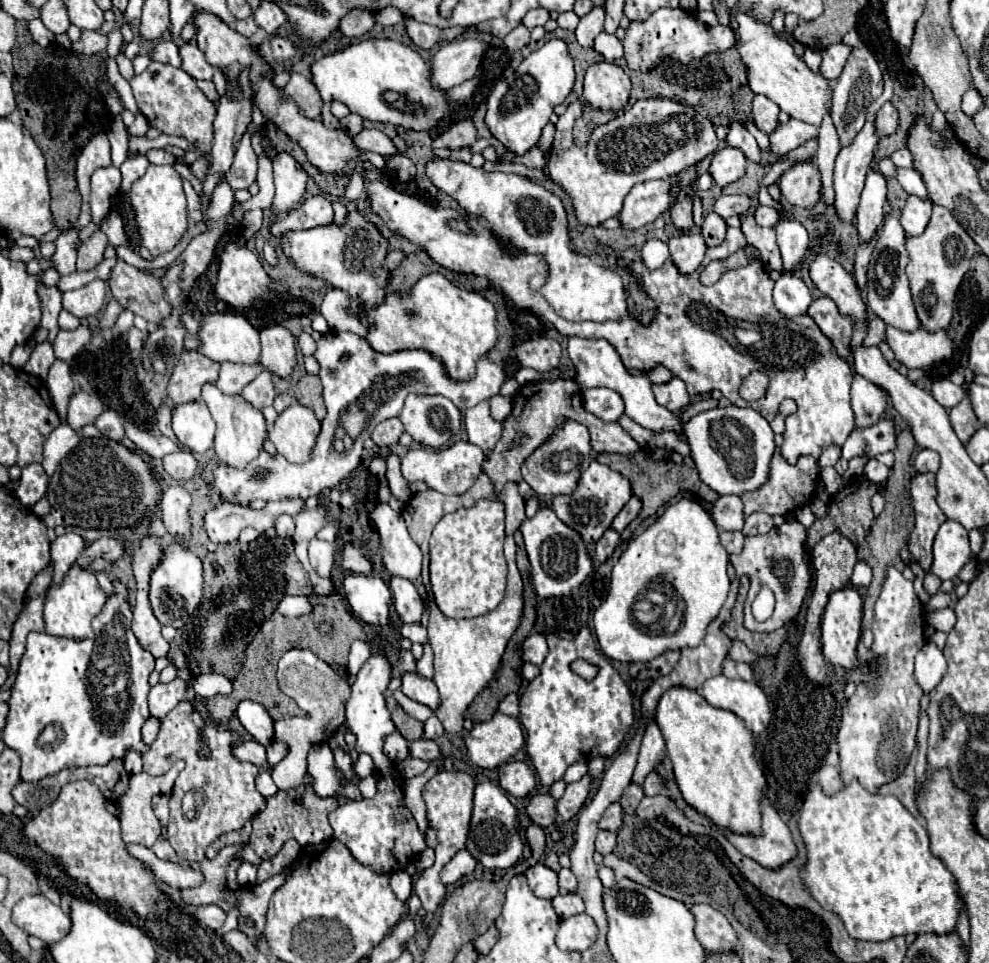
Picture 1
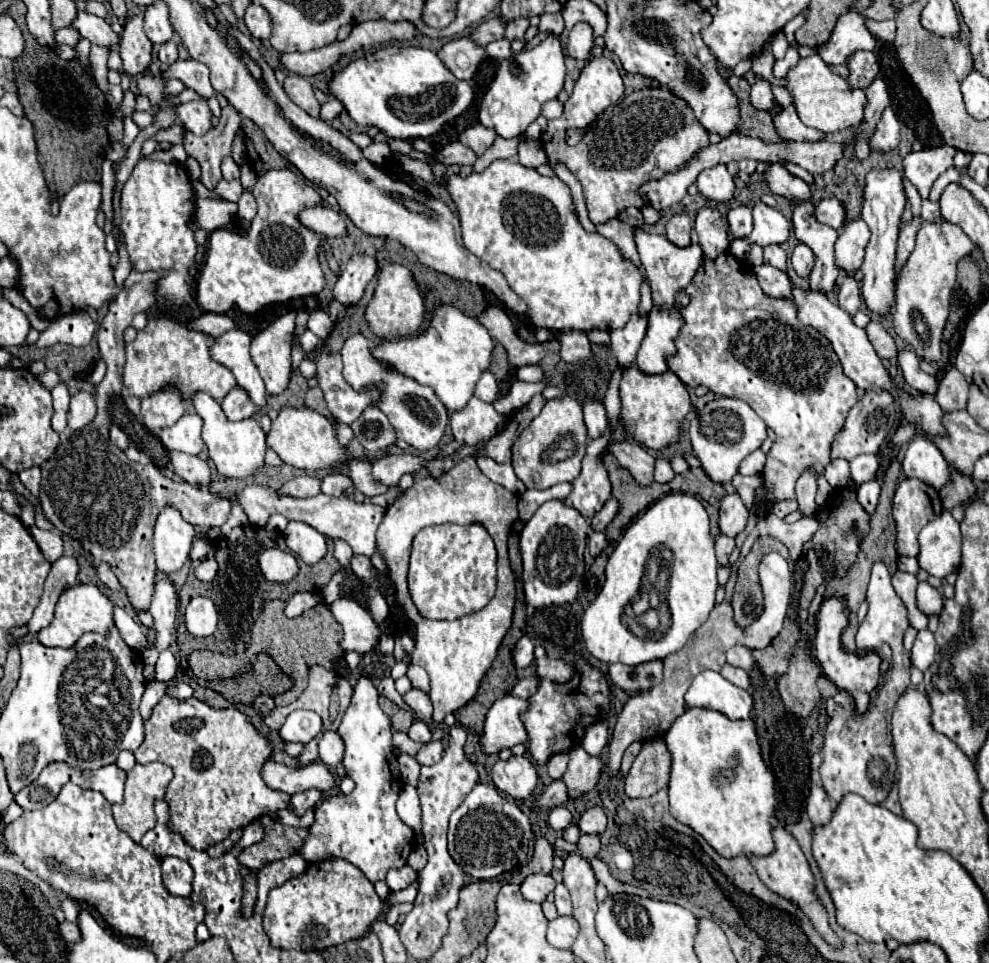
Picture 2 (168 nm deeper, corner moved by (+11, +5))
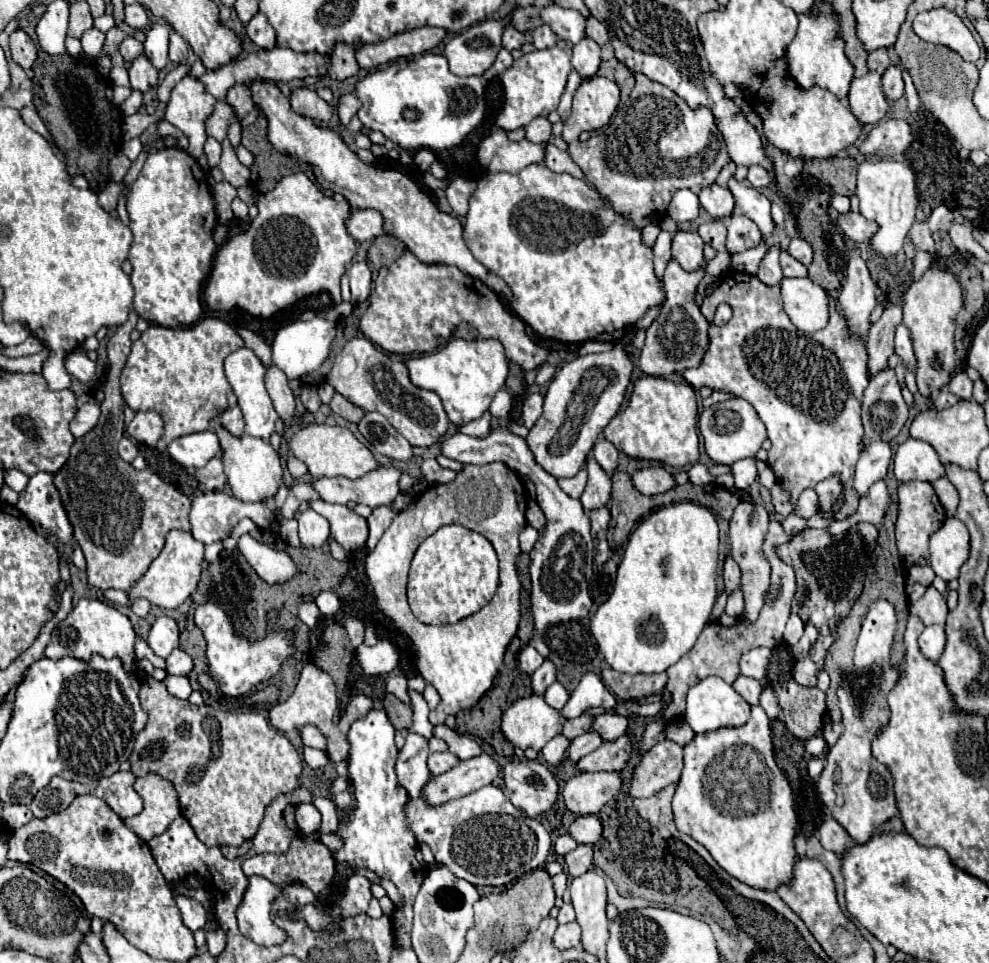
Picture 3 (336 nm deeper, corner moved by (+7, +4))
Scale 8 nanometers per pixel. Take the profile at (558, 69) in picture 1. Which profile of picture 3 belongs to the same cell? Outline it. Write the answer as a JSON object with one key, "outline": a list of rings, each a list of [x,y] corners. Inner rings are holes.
{"outline":[[[558,40],[554,48],[534,50],[514,60],[514,64],[500,78],[504,86],[504,104],[496,116],[496,126],[510,132],[526,126],[532,118],[548,116],[552,110],[556,110],[560,96],[566,88],[568,74],[572,70],[570,58],[572,58],[572,48],[564,40]]]}

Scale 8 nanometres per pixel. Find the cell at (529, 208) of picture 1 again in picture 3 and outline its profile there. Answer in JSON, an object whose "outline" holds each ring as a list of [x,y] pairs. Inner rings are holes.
{"outline":[[[532,164],[520,170],[518,174],[508,174],[508,172],[490,172],[482,180],[478,180],[476,192],[470,196],[470,208],[466,214],[466,224],[464,224],[464,242],[470,248],[472,256],[484,264],[488,270],[492,270],[496,276],[500,276],[512,290],[514,300],[512,308],[514,312],[532,326],[534,332],[538,332],[544,338],[554,338],[562,342],[584,342],[584,340],[604,340],[604,342],[616,342],[628,334],[628,330],[646,314],[646,310],[658,302],[664,300],[664,290],[662,282],[658,282],[652,266],[652,248],[644,246],[640,242],[640,230],[628,222],[628,218],[620,218],[612,208],[606,206],[606,202],[600,198],[600,194],[588,186],[586,182],[572,178],[570,174],[556,174],[546,166]]]}

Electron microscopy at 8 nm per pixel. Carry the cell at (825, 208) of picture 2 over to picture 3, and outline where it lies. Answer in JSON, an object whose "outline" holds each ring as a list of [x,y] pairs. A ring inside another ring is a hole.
{"outline":[[[852,210],[840,214],[836,224],[844,232],[844,236],[856,244],[868,242],[868,238],[876,232],[876,226],[872,226],[872,222],[868,222],[860,212],[852,212]]]}

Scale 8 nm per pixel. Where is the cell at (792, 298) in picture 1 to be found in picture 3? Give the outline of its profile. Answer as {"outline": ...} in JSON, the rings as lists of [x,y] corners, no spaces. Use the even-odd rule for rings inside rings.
{"outline":[[[770,246],[766,258],[762,260],[762,264],[758,268],[756,276],[766,286],[780,286],[780,282],[782,282],[782,268],[778,262],[778,252],[780,252],[778,246]]]}

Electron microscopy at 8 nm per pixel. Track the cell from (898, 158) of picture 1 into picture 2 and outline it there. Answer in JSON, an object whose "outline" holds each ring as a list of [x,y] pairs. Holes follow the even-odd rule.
{"outline":[[[950,145],[912,151],[904,157],[904,171],[908,181],[920,191],[922,199],[928,199],[934,181],[952,165],[952,161],[954,149]]]}

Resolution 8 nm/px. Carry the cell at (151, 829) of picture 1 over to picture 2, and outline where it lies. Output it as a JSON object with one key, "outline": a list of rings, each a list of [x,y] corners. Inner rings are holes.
{"outline":[[[146,763],[146,765],[136,765],[132,771],[128,771],[126,779],[126,791],[124,791],[124,803],[122,805],[112,805],[112,813],[116,819],[116,825],[126,831],[136,843],[144,837],[146,831],[150,831],[156,825],[156,813],[154,813],[154,803],[158,799],[164,799],[166,787],[172,781],[172,769],[164,763]]]}

